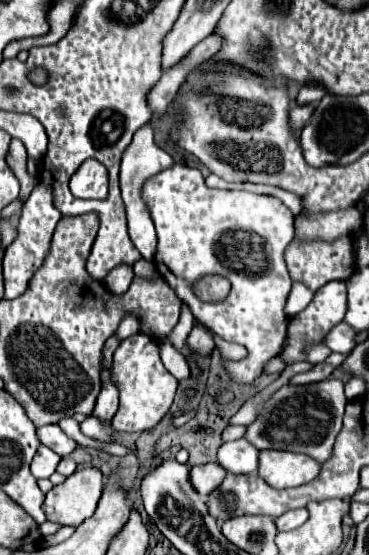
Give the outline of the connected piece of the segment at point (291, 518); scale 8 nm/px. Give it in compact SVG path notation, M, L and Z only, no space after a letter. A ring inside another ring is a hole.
M297 508L297 510L289 510L283 516L275 518L277 522L277 530L293 530L297 526L301 526L305 520L309 518L307 508Z

